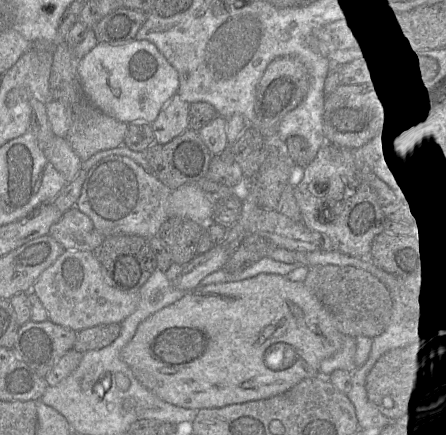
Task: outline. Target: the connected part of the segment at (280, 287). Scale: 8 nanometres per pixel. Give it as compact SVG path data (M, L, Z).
M259 274L255 277L223 283L200 285L142 321L132 337L121 351L122 360L130 367L136 379L160 399L183 408L194 410L220 408L227 405L267 399L282 394L304 379L320 375L323 360L338 352L346 335L341 330L330 311L304 285L277 274Z

